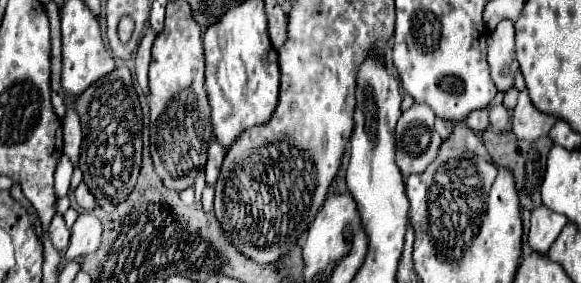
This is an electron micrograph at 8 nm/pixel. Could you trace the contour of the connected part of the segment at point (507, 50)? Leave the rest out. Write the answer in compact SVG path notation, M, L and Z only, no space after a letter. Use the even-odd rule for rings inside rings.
M503 19L497 29L491 33L487 41L489 47L489 69L491 81L495 83L497 91L505 93L513 87L515 73L519 71L519 63L515 59L515 25L509 19Z

